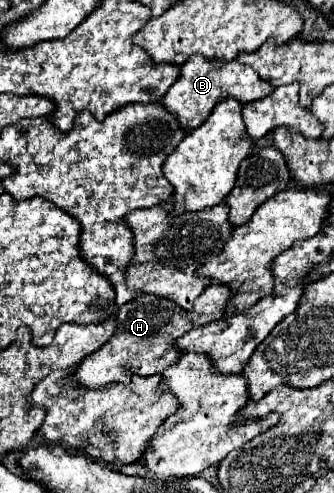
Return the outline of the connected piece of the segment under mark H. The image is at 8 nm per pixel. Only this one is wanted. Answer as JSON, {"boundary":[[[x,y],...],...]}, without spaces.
{"boundary":[[[210,284],[206,288],[206,294],[200,296],[194,304],[192,310],[182,310],[178,308],[174,302],[170,300],[164,300],[164,298],[156,298],[156,296],[138,296],[134,300],[130,300],[128,304],[120,306],[120,312],[116,314],[116,332],[112,334],[112,338],[100,346],[96,352],[92,352],[90,356],[86,356],[78,366],[76,370],[68,376],[68,382],[74,382],[78,384],[78,388],[102,388],[106,384],[112,384],[112,382],[126,382],[132,378],[132,374],[136,376],[152,376],[152,374],[158,374],[158,372],[164,372],[170,364],[174,364],[178,358],[180,358],[180,352],[174,348],[174,340],[184,336],[184,332],[190,332],[192,328],[200,328],[204,324],[210,324],[214,320],[220,320],[222,314],[224,314],[224,308],[226,308],[226,302],[230,298],[230,290],[226,286],[220,286],[220,284]]]}

